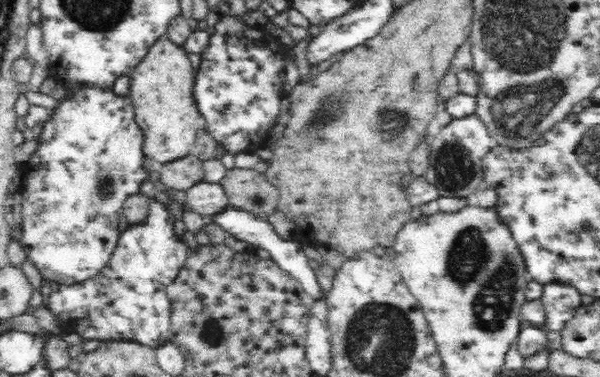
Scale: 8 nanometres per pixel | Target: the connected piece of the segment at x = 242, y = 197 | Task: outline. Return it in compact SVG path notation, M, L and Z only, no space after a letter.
M223 159L223 163L227 169L220 184L229 204L265 219L276 211L279 193L264 173L257 169L229 167L227 159Z

